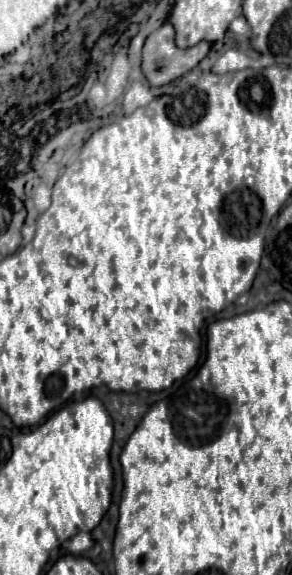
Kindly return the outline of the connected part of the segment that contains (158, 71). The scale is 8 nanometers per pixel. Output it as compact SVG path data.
M164 23L152 35L148 35L142 49L142 71L152 87L166 85L180 75L194 69L210 51L208 41L200 41L194 47L178 49L174 45L172 25Z

